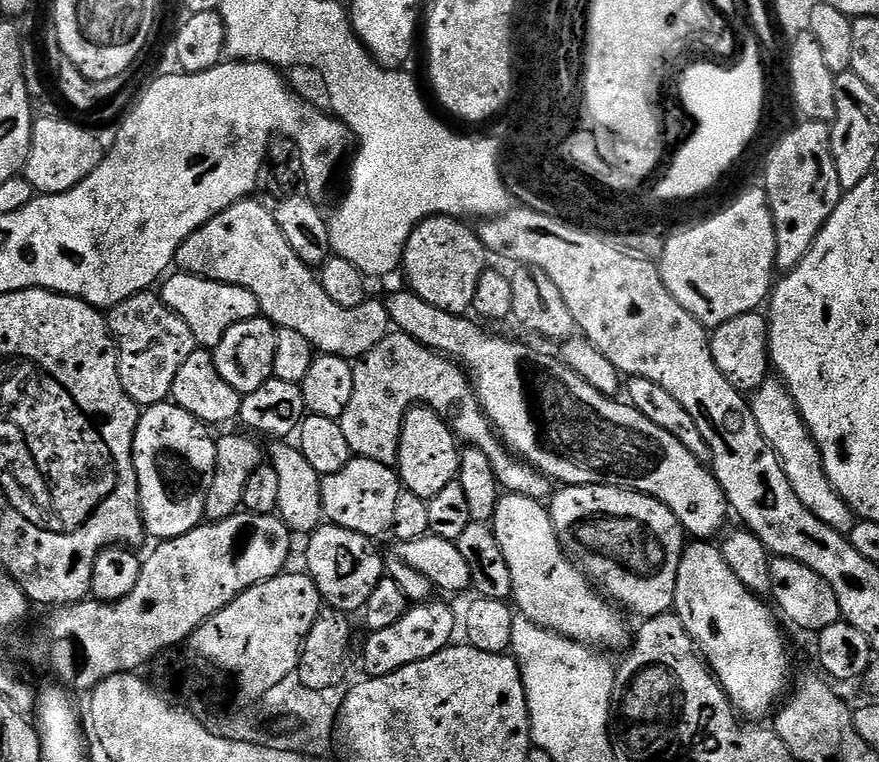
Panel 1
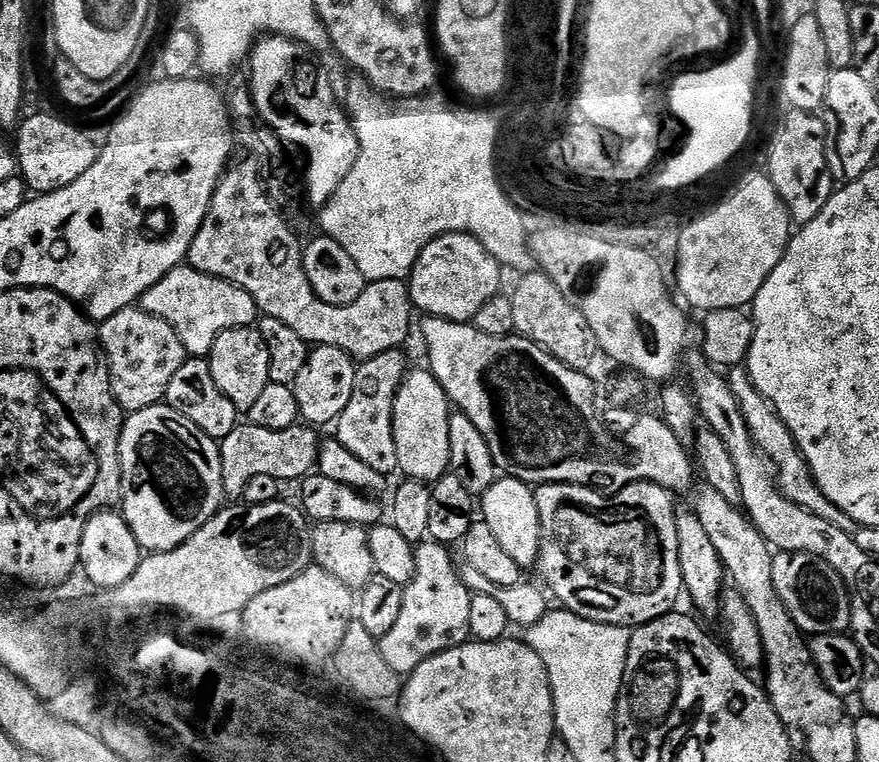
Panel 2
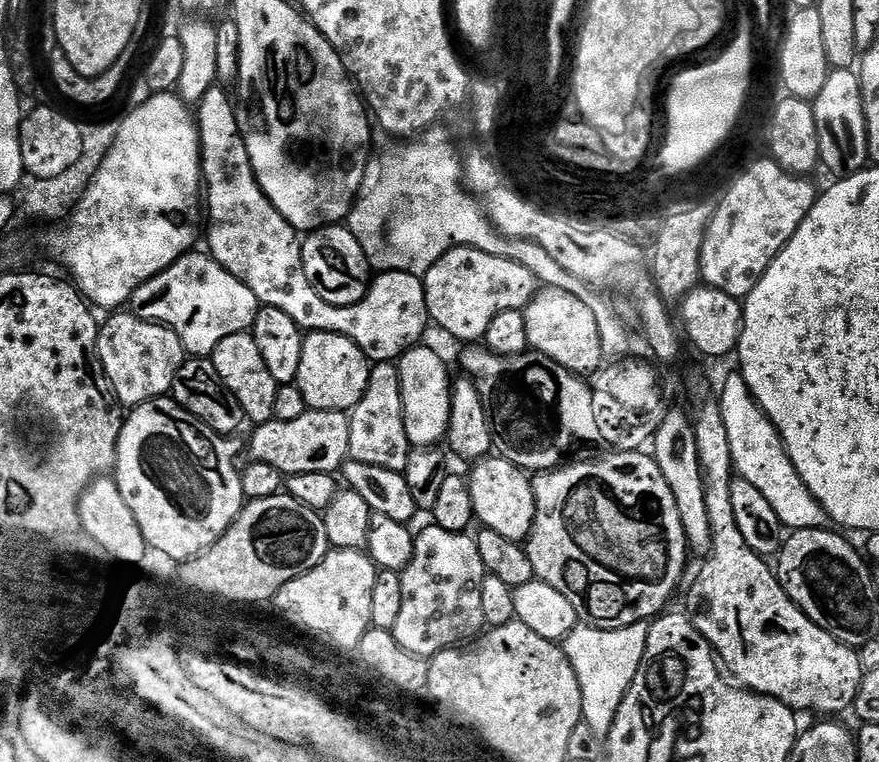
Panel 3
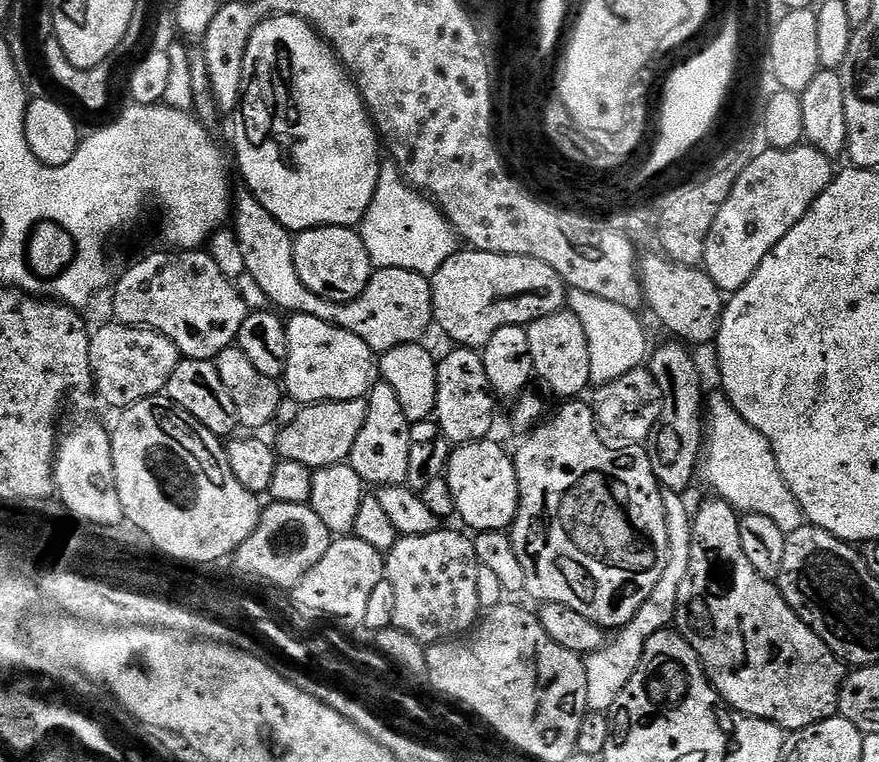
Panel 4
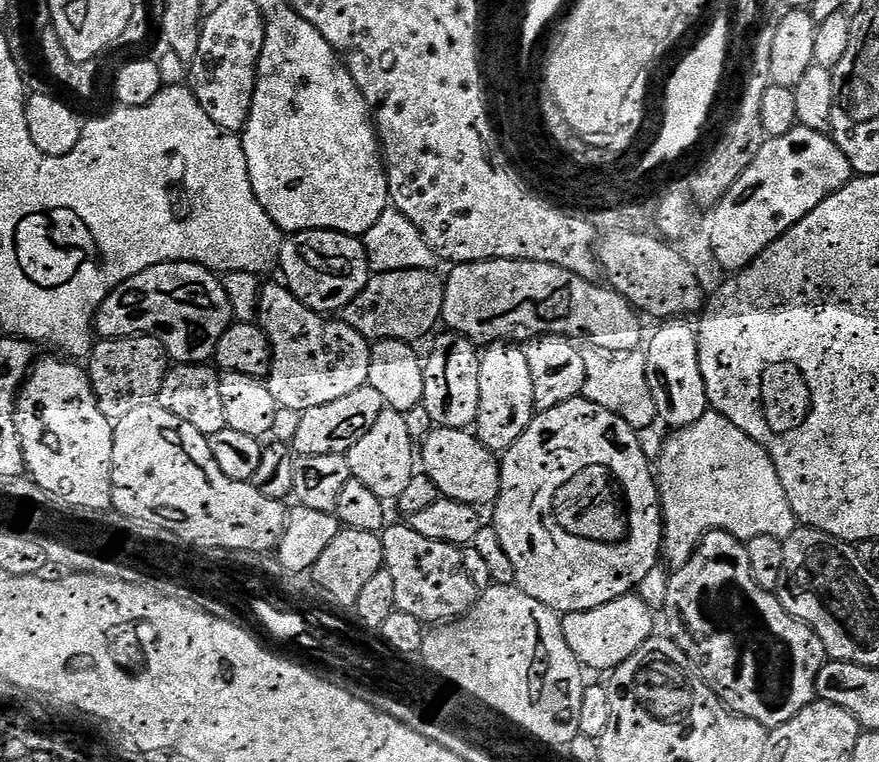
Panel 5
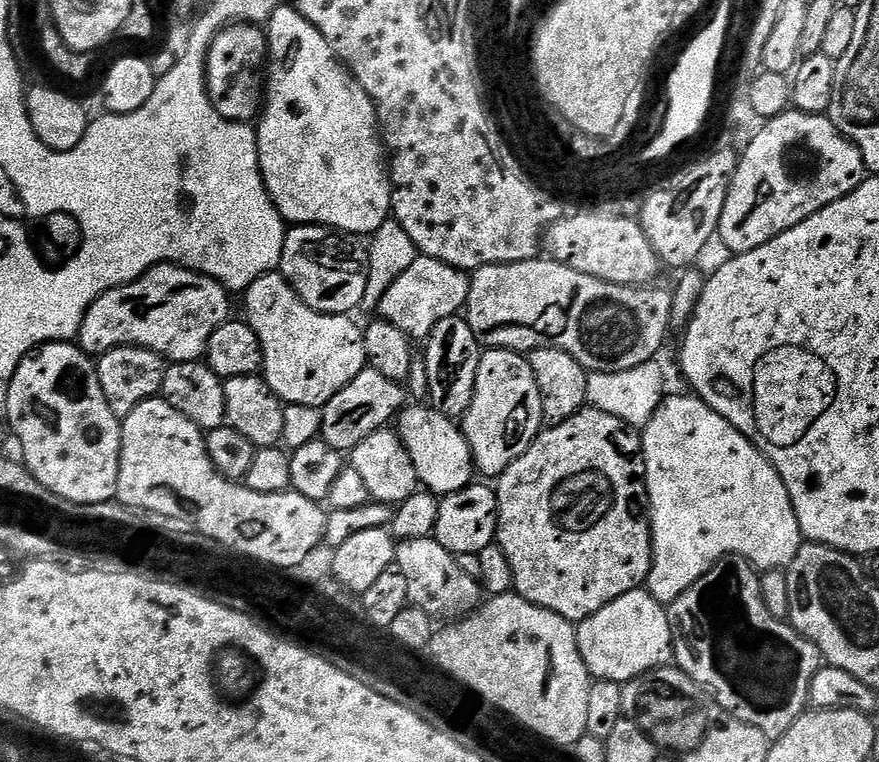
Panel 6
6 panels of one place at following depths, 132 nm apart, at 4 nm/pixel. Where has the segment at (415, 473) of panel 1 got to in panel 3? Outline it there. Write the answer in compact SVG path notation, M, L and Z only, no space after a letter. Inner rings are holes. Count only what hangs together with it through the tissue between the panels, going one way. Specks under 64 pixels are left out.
M424 347L408 349L398 361L402 418L406 426L406 438L412 448L439 445L447 437L450 422L453 377L448 376L448 368L444 365L443 358L434 349Z

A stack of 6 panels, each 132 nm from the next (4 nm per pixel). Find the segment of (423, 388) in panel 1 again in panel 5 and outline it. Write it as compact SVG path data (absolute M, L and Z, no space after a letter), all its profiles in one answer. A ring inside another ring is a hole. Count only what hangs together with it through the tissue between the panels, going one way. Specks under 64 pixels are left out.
M385 407L384 412L378 414L378 422L374 422L374 426L370 426L370 430L366 430L366 434L362 434L362 438L358 438L358 442L354 442L352 449L346 453L352 479L370 486L380 500L399 501L410 478L418 471L418 448L412 443L414 437L410 426L406 426L405 413Z

